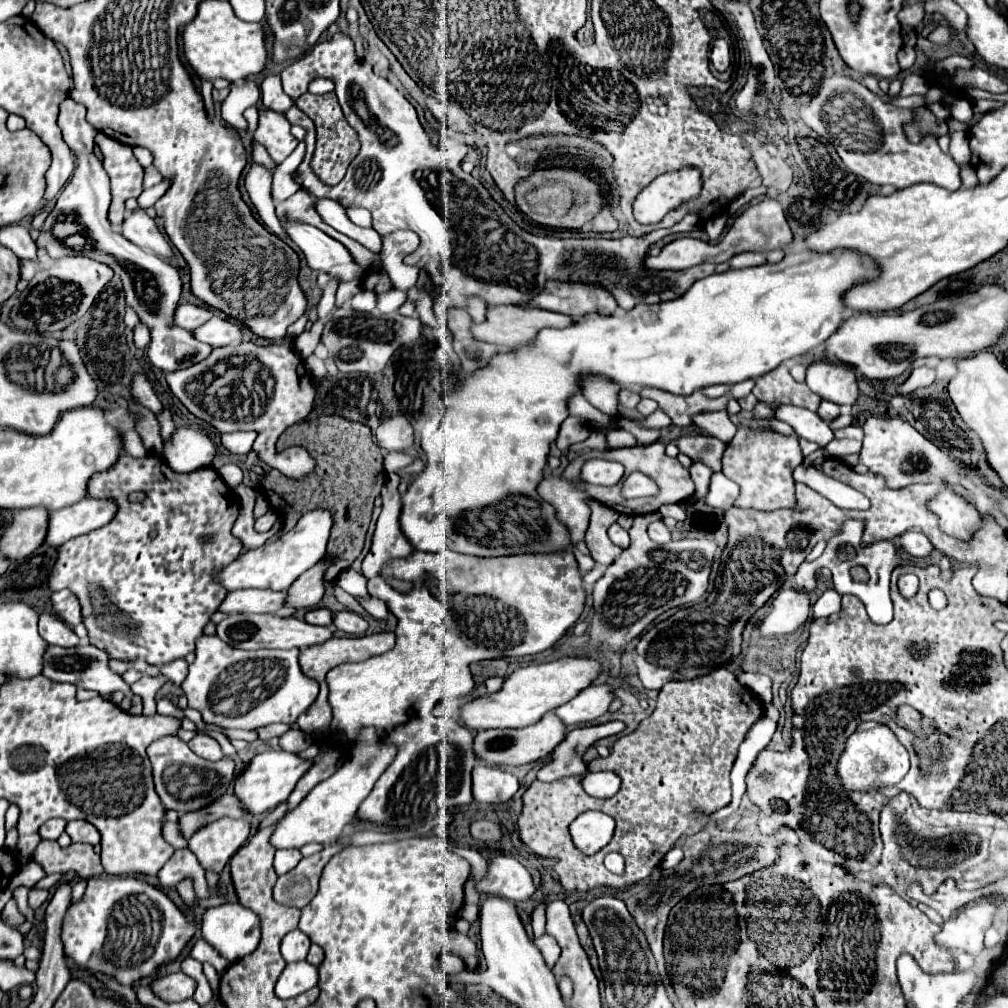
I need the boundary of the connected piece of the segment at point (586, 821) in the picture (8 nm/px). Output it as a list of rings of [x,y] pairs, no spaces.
[[[583,812],[569,826],[575,846],[583,854],[599,852],[613,838],[615,822],[603,812]]]

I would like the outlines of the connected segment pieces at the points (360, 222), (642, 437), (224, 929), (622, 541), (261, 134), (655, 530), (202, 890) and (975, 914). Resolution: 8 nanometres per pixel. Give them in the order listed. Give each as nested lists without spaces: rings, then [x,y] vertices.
[[[347,208],[347,216],[357,226],[371,226],[371,212],[365,210],[365,208]]]
[[[617,420],[613,424],[613,428],[625,428],[625,430],[629,430],[637,438],[637,442],[643,444],[643,446],[645,444],[653,444],[659,438],[659,430],[643,430],[635,422],[629,422],[629,420]]]
[[[227,902],[227,904],[221,904],[221,906],[213,906],[213,908],[207,908],[203,912],[203,918],[201,918],[201,936],[225,960],[237,962],[237,960],[241,960],[243,956],[251,954],[257,948],[259,938],[261,938],[259,918],[249,908],[245,908],[245,906],[237,904],[237,902],[235,904],[233,902]]]
[[[611,524],[611,528],[609,528],[609,538],[611,538],[617,546],[621,546],[623,550],[625,550],[625,548],[629,548],[631,538],[629,538],[627,530],[623,530],[619,524]]]
[[[259,110],[259,124],[253,134],[253,140],[263,144],[275,164],[281,164],[295,148],[297,140],[289,132],[291,124],[283,114],[271,110]]]
[[[659,520],[659,522],[653,522],[651,526],[649,526],[649,536],[651,536],[651,540],[655,540],[657,544],[667,544],[669,540],[671,540],[671,534],[669,534],[669,530],[667,530],[667,526]]]
[[[188,849],[175,850],[172,857],[157,873],[162,887],[174,887],[188,877],[193,879],[197,899],[213,895],[211,892],[208,893],[205,870],[200,866],[196,856]]]
[[[983,898],[981,902],[975,902],[973,906],[967,906],[949,918],[935,936],[935,942],[947,950],[977,956],[983,950],[983,936],[991,926],[995,912],[997,900]]]

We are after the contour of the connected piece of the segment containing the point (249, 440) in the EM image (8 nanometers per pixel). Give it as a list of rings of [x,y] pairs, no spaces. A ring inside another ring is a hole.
[[[231,432],[231,434],[223,434],[223,446],[231,454],[249,454],[255,436],[257,436],[255,432]]]

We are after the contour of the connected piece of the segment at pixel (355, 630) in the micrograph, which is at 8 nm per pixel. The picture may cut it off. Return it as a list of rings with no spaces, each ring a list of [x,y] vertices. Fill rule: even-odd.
[[[347,610],[335,614],[333,624],[337,626],[337,630],[341,630],[349,636],[363,636],[367,632],[367,622],[361,616],[357,616],[355,612],[347,612]]]

